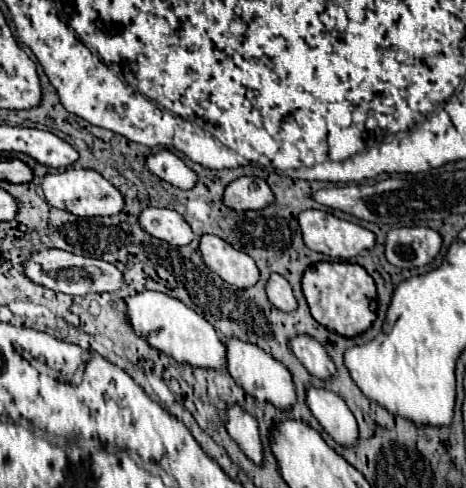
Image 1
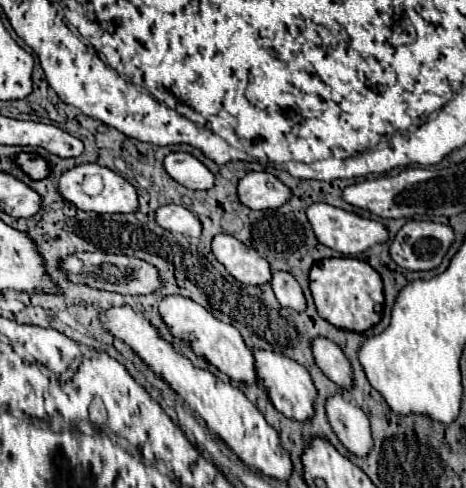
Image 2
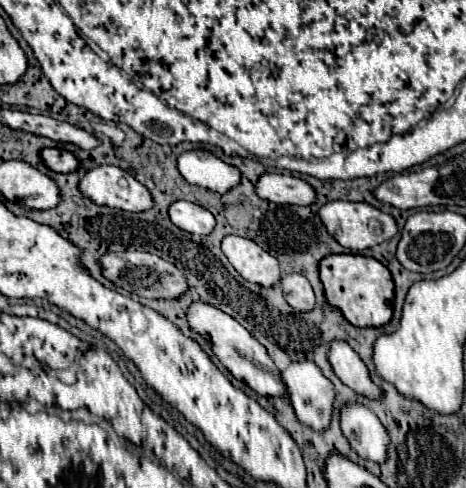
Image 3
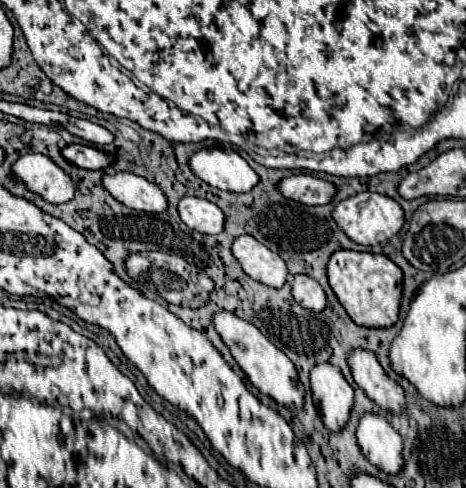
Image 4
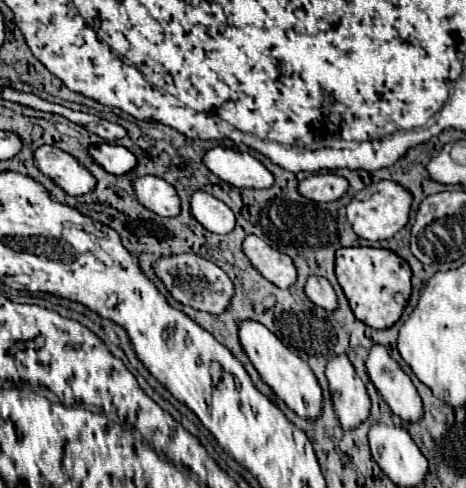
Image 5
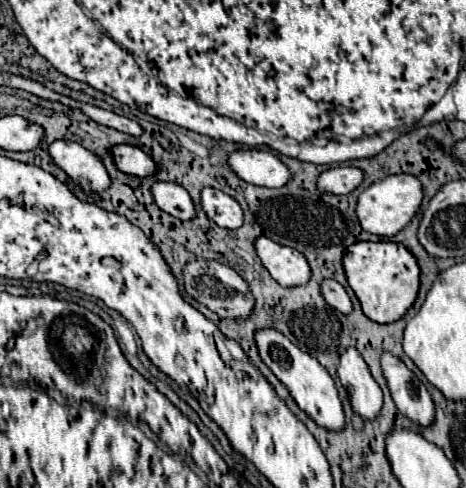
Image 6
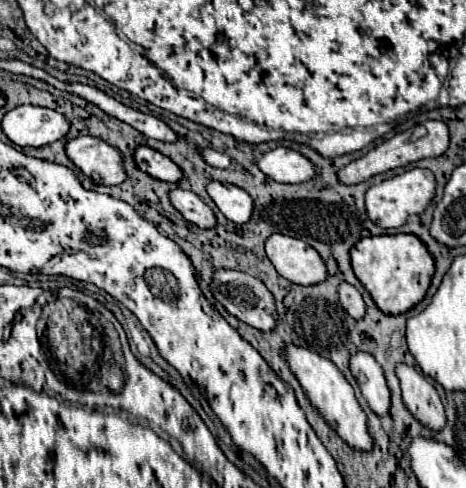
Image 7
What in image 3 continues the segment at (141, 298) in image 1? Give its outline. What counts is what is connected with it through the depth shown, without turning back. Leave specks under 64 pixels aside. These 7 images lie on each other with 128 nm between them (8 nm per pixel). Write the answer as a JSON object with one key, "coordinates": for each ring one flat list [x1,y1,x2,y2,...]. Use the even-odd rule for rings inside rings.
{"coordinates":[[192,302,186,310,186,322,194,332,210,338,214,354,230,370,230,374,234,378,246,382,260,396,282,396,284,394,284,384,282,384,280,372,274,366,272,358,268,356,266,348,244,326,240,326,234,318,220,312,218,308,212,308,210,304]]}

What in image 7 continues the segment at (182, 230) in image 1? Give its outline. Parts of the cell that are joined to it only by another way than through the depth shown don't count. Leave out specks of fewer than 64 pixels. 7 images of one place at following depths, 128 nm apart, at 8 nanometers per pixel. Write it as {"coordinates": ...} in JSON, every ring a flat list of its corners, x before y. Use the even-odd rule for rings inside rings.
{"coordinates":[[210,182,206,186,208,196,214,200,218,210,234,224,244,224,250,220,252,214,252,198,248,192,240,190,238,186,232,184,220,184,220,182]]}

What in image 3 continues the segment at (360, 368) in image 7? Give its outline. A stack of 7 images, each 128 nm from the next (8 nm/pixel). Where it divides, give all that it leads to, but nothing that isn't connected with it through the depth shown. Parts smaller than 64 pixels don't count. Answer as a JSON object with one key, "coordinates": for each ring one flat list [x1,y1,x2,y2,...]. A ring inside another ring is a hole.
{"coordinates":[[308,360,290,362,288,368,280,370,280,376,286,386,284,398,296,418,314,430,326,430,330,424,334,390,320,368]]}

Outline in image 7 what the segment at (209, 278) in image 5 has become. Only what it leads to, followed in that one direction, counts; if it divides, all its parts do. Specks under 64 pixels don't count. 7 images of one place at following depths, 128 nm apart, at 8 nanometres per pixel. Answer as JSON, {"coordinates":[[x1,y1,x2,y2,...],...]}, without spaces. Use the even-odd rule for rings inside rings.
{"coordinates":[[214,270,210,288,214,288,214,300,222,304,232,316,238,320,258,328,258,330,272,330,276,324,276,306,274,296,258,278,248,278,246,272,240,270]]}

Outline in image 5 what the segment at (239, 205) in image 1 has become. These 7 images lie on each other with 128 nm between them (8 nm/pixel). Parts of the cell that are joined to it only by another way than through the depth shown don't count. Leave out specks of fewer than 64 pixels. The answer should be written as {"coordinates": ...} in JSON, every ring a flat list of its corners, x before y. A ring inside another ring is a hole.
{"coordinates":[[314,174,298,184,300,196,314,202,332,202,338,200,348,188,348,182,336,174]]}

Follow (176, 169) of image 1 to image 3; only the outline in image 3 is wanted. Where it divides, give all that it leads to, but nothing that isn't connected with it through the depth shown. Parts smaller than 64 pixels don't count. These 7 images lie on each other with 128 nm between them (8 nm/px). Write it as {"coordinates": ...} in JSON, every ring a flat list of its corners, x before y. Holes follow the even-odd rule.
{"coordinates":[[206,150,182,152,176,160,180,174,188,184,224,194,238,184,240,172,234,166,224,164]]}

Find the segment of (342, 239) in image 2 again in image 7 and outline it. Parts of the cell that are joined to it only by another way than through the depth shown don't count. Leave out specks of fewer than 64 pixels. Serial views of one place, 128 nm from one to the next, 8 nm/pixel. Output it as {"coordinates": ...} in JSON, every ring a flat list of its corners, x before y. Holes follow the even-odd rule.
{"coordinates":[[412,168,394,178,388,178,376,186,370,186,366,192,366,212,368,218,380,228,400,228,410,216,422,214,428,202,434,198,436,180,430,170]]}

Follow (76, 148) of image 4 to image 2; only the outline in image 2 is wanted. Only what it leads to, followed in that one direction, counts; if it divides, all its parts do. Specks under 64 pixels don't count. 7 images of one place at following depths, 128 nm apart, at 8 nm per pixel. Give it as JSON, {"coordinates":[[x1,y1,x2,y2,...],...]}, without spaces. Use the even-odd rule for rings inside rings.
{"coordinates":[[20,152,16,156,16,166,28,174,32,180,42,180,48,176,48,162,38,156,38,154,28,154,28,152]]}

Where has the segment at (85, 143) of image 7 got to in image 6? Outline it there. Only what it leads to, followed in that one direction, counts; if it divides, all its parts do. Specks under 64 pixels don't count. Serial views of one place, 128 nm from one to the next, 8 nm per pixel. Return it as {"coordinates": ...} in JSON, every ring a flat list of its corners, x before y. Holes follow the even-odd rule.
{"coordinates":[[56,140,48,146,52,162,68,174,68,178,86,192,102,192,110,186,104,164,84,146,68,140]]}

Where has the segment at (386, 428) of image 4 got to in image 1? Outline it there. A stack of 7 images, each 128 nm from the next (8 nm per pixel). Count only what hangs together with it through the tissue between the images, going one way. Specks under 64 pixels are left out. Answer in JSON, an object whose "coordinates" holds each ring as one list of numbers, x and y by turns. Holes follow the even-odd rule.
{"coordinates":[[306,388,306,406,320,426,342,446,354,446,358,440,356,418,346,402,326,388]]}

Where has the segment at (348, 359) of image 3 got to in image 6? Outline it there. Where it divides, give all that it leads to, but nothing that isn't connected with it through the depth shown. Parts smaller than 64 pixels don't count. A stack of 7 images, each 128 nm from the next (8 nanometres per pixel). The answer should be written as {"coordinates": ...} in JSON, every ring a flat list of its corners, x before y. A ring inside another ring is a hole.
{"coordinates":[[390,352,380,356,380,366,396,408,412,422,430,426,434,420,434,402,426,386]]}

